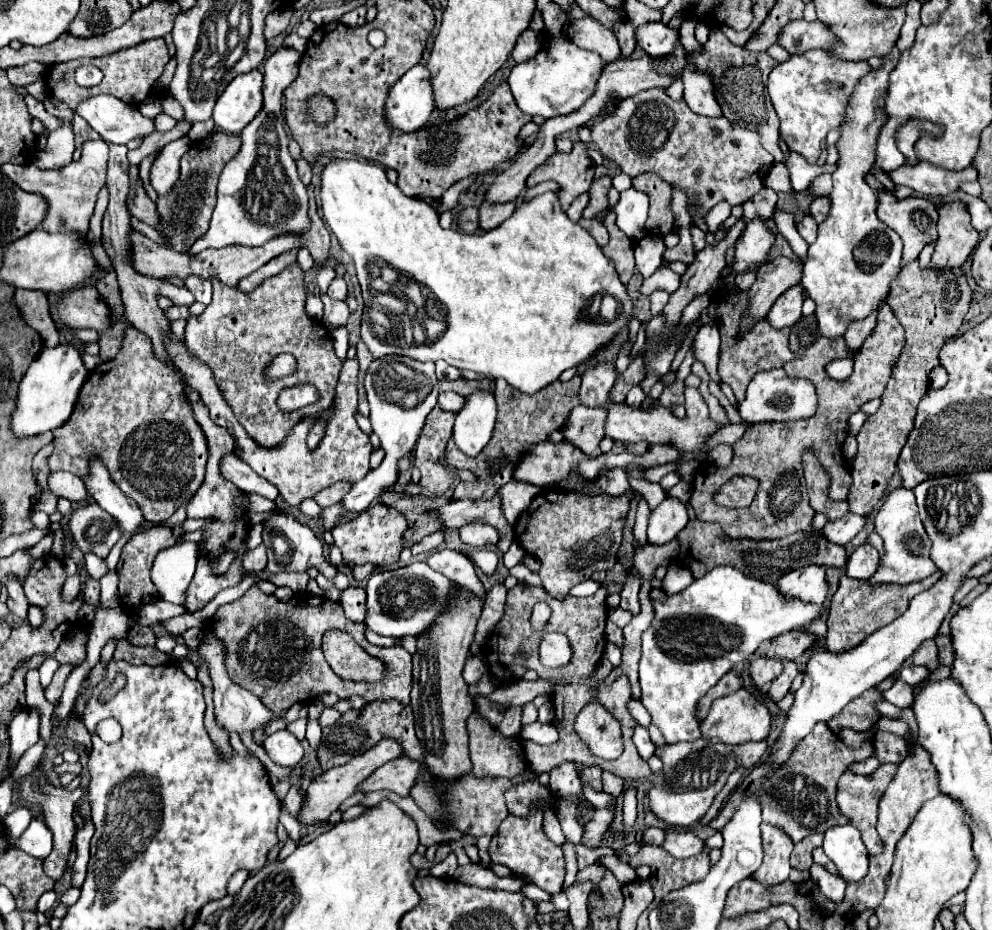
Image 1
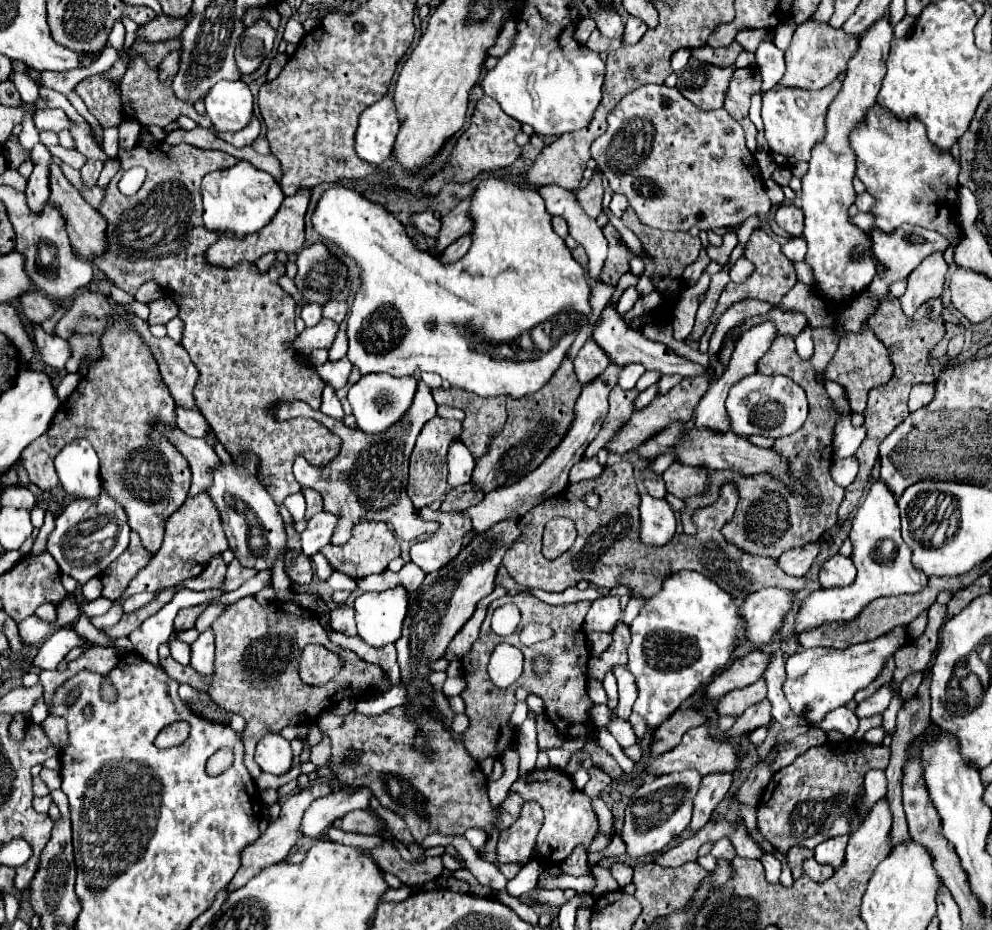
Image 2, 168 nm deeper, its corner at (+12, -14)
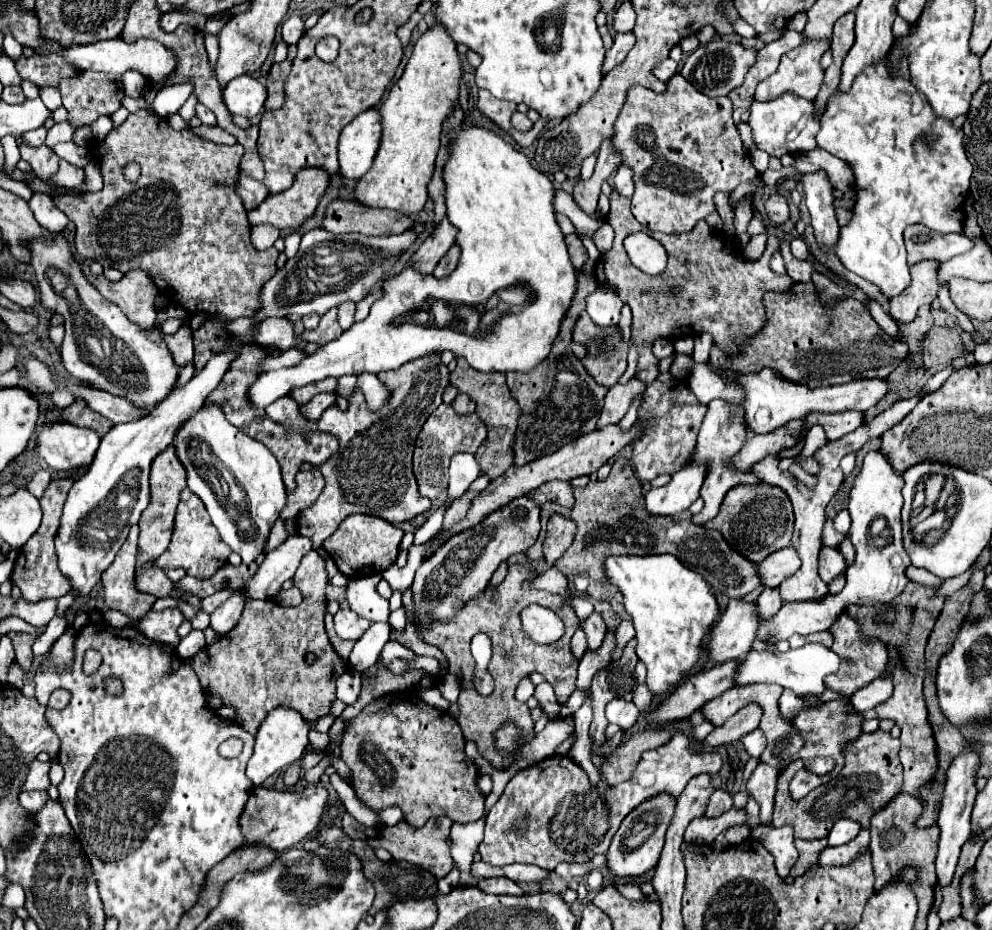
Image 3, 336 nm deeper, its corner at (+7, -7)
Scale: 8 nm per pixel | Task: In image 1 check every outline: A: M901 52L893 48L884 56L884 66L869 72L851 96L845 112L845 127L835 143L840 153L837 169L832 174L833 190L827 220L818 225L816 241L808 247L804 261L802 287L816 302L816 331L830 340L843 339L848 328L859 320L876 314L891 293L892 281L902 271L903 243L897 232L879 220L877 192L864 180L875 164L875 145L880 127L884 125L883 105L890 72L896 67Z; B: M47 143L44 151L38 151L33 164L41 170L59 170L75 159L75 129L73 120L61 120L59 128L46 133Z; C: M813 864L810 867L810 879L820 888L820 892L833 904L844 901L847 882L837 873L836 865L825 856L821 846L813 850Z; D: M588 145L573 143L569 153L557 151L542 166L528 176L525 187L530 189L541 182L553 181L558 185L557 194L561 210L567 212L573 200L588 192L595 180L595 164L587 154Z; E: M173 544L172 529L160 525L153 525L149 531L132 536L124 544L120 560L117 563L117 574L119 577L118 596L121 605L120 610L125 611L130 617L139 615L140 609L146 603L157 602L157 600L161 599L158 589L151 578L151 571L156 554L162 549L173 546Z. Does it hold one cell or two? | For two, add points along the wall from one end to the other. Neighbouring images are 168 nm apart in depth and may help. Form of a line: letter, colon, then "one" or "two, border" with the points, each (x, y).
A: one
B: one
C: two, border (814, 863), (825, 867), (832, 873), (837, 873)
D: one
E: one

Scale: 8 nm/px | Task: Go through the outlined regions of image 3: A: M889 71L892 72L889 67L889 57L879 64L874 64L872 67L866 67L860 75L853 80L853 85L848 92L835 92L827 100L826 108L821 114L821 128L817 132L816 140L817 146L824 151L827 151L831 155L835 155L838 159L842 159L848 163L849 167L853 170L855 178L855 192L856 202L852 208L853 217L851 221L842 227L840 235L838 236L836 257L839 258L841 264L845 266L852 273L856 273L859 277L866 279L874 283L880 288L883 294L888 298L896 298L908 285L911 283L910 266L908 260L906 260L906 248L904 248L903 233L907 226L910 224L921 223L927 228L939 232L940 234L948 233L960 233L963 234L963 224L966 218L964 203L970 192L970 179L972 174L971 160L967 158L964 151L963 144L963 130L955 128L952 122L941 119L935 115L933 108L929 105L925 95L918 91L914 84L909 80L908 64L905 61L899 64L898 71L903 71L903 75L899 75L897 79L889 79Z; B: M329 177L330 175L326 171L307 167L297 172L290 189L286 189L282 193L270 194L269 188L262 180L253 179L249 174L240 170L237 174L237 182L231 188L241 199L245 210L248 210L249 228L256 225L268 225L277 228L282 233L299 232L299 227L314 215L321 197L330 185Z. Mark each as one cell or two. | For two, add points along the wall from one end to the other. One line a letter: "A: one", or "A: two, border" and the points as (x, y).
A: one
B: two, border (269, 193), (256, 207), (248, 211)

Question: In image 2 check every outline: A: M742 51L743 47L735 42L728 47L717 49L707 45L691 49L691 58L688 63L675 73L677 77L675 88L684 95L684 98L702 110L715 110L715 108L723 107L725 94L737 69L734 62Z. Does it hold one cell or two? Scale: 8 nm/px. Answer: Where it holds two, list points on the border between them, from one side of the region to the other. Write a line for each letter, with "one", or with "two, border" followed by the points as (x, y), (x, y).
A: two, border (691, 57), (719, 66), (734, 64)

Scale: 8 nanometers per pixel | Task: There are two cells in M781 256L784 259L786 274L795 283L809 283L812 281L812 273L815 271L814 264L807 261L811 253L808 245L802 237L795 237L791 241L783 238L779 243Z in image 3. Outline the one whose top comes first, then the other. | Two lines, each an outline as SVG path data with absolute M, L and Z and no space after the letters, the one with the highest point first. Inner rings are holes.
M795 237L790 241L790 249L793 256L797 259L806 260L809 259L811 253L808 245L805 243L802 237Z
M783 238L779 243L781 256L784 259L786 274L795 281L795 283L809 283L812 281L812 273L815 271L814 264L811 264L807 259L797 259L793 256L790 249L790 241Z

